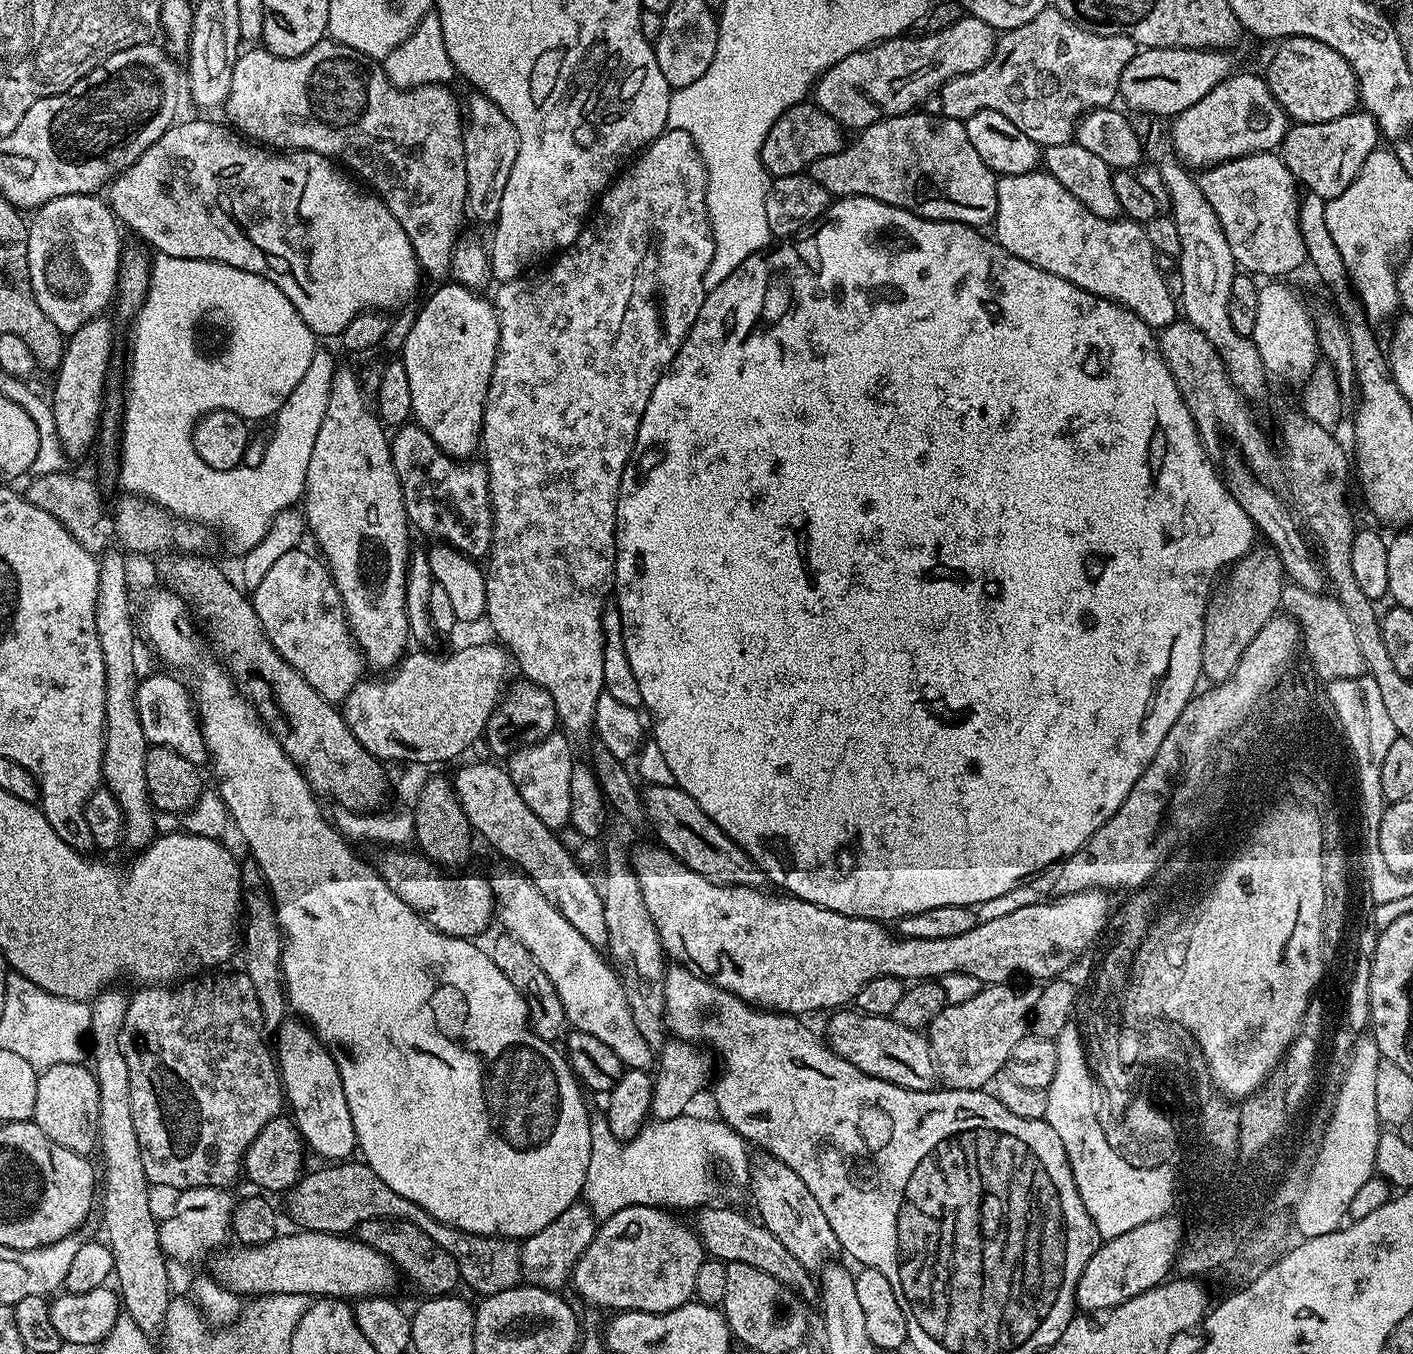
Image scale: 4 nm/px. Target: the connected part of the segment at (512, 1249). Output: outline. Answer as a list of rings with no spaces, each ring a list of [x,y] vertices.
[[[336,1162],[317,1172],[309,1171],[301,1175],[295,1188],[291,1189],[288,1200],[288,1212],[297,1220],[301,1229],[309,1232],[351,1233],[362,1222],[383,1218],[386,1220],[409,1220],[418,1230],[430,1234],[454,1262],[460,1267],[460,1278],[469,1284],[481,1297],[498,1294],[502,1290],[515,1288],[522,1280],[522,1262],[520,1244],[511,1238],[502,1236],[483,1236],[458,1230],[453,1224],[444,1224],[436,1220],[422,1206],[402,1198],[398,1190],[390,1190],[378,1174],[363,1162]]]

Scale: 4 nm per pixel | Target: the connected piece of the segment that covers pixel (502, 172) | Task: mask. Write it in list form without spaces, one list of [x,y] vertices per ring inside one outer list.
[[[473,91],[472,97],[466,100],[466,119],[464,121],[464,157],[466,158],[466,182],[468,183],[467,211],[476,220],[494,222],[502,210],[502,194],[506,194],[506,182],[510,182],[510,170],[514,170],[514,158],[518,158],[518,130],[514,130],[514,122],[498,110],[490,98],[481,92]]]

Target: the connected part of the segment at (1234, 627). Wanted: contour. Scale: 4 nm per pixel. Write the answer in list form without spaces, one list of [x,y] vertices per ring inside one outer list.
[[[1269,546],[1253,547],[1251,552],[1247,552],[1242,559],[1231,565],[1228,574],[1228,581],[1221,588],[1219,585],[1209,599],[1204,615],[1204,645],[1200,671],[1205,681],[1213,680],[1211,683],[1216,686],[1234,675],[1254,634],[1258,634],[1258,630],[1262,630],[1262,626],[1266,626],[1266,622],[1277,615],[1280,608],[1279,596],[1286,583],[1279,555]]]

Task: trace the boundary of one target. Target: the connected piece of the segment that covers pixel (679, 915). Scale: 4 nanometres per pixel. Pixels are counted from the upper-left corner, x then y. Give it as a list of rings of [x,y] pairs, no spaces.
[[[659,846],[638,849],[630,863],[640,879],[646,910],[650,910],[650,918],[669,961],[742,998],[754,1008],[783,1012],[797,1018],[803,1017],[803,1012],[820,1012],[823,1008],[843,1009],[855,1001],[862,986],[883,976],[919,982],[961,972],[970,974],[970,978],[978,978],[984,986],[1007,984],[1013,979],[1011,976],[1019,972],[1024,976],[1037,976],[1040,982],[1063,977],[1067,973],[1064,971],[1096,939],[1105,935],[1109,917],[1114,912],[1114,903],[1107,891],[1072,892],[1056,898],[1060,900],[1053,904],[1037,902],[1022,906],[1022,910],[1013,910],[1011,914],[1002,914],[1002,918],[977,922],[970,934],[958,934],[958,938],[892,940],[893,933],[888,933],[884,929],[887,927],[875,920],[838,914],[787,894],[771,896],[760,888],[710,882],[710,878],[702,878],[702,874],[690,870]]]

